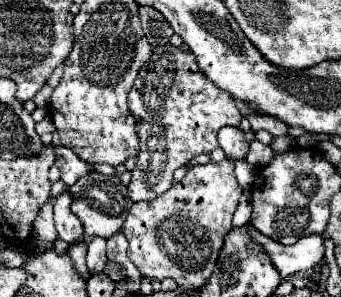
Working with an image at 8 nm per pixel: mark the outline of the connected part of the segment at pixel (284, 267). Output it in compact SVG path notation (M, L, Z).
M246 224L246 230L250 238L254 238L254 242L258 242L258 246L266 250L266 254L270 254L270 262L274 262L274 268L278 270L278 274L282 274L282 278L288 278L298 272L306 272L322 264L324 260L324 244L322 244L322 238L316 234L308 238L300 238L292 246L282 246L266 238L258 230L254 230L254 226L250 224Z

